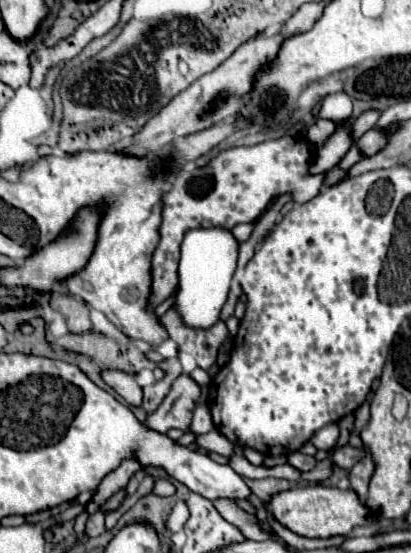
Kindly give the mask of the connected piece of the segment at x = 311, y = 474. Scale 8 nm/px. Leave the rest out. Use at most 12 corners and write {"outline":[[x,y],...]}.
{"outline":[[331,460],[317,462],[301,478],[311,484],[319,484],[333,474]]}

